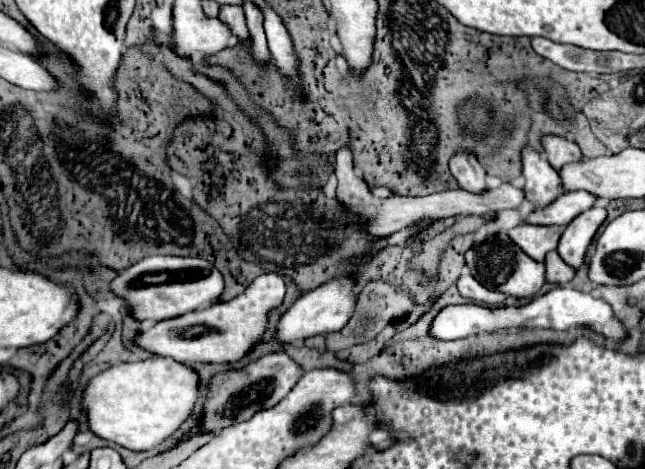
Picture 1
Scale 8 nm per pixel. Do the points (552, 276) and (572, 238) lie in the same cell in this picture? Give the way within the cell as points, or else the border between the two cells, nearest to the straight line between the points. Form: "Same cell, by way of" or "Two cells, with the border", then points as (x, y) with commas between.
Two cells, with the border (556, 249), (562, 260), (576, 270)

